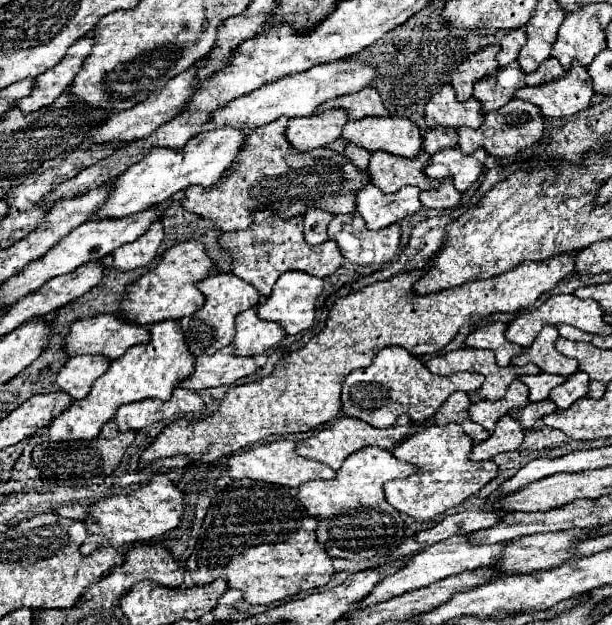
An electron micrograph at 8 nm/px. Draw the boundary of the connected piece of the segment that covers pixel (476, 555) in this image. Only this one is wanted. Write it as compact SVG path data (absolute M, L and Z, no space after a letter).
M453 536L445 542L433 544L425 550L421 550L421 554L415 554L401 570L383 578L381 582L377 582L373 592L369 592L361 602L357 602L357 608L367 608L367 606L373 606L373 604L385 602L389 598L401 596L405 592L425 588L425 586L429 586L429 584L433 584L441 578L461 574L465 570L477 570L481 566L491 566L491 564L495 564L495 558L501 554L501 548L503 548L503 544L479 544L479 546L475 546L467 540L467 536Z

